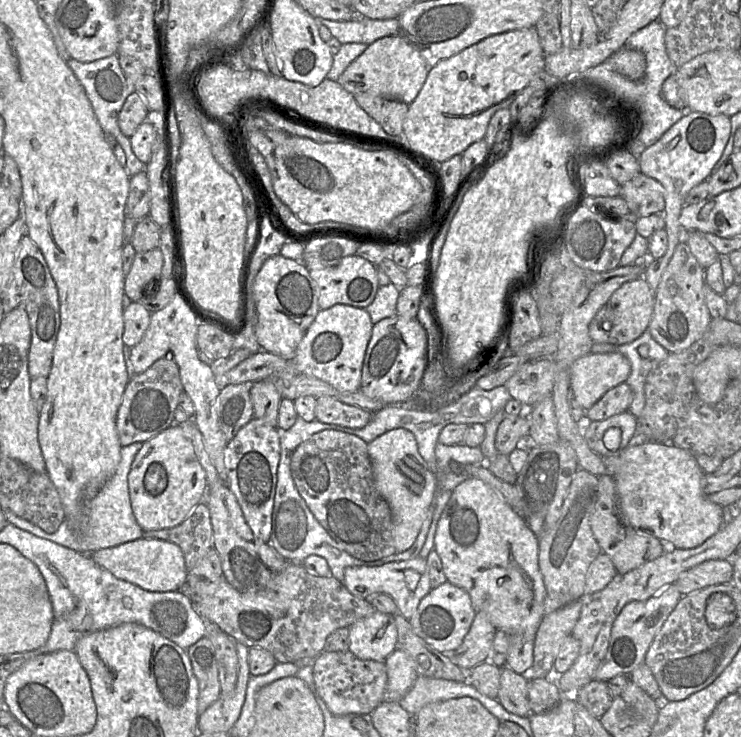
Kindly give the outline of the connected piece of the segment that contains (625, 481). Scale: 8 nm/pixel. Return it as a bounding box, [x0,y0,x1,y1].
[603,441,723,549]

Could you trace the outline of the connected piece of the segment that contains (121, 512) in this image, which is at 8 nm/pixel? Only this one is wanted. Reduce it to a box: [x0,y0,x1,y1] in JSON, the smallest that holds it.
[2,442,144,554]

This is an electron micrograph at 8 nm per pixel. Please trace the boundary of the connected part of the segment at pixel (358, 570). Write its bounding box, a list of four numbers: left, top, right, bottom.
[344,557,432,620]

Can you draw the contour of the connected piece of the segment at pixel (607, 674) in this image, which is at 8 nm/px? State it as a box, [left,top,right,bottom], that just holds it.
[594,584,682,682]

